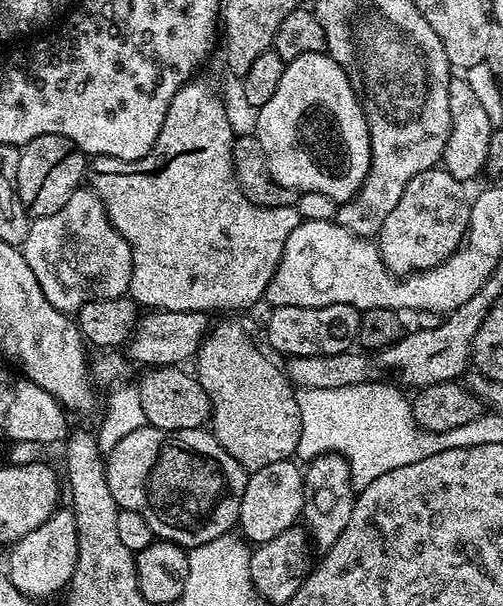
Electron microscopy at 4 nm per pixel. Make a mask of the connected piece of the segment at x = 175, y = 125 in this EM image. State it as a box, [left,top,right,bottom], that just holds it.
[85,78,301,313]

